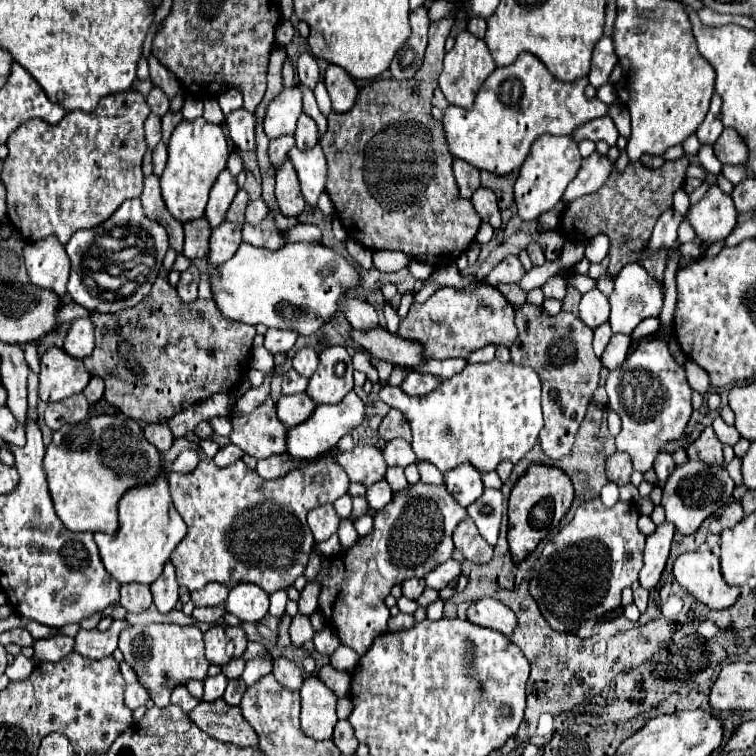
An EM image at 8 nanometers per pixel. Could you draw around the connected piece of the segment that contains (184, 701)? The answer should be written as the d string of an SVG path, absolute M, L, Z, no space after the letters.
M175 687L173 693L171 693L171 703L177 705L177 707L181 707L183 713L187 715L187 713L191 713L197 707L199 699L195 699L185 687Z

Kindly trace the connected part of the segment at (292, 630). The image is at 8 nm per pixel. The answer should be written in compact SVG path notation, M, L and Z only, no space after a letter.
M295 615L291 621L291 627L289 627L289 635L291 635L293 645L297 645L297 647L303 643L309 643L315 635L309 617L307 615Z

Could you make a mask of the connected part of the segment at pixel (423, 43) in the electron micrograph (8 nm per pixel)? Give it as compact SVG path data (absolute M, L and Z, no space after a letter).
M419 7L415 13L411 13L411 37L405 43L405 47L397 51L389 67L393 73L393 79L405 81L405 79L411 79L419 71L425 49L427 49L427 29L429 29L427 9Z

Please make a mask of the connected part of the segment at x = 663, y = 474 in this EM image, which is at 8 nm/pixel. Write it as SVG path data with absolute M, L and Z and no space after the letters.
M663 451L663 453L655 459L653 469L655 469L655 473L657 473L659 483L665 483L665 481L669 479L669 475L673 473L673 469L675 469L675 461L673 461L673 457L671 457L669 453Z

